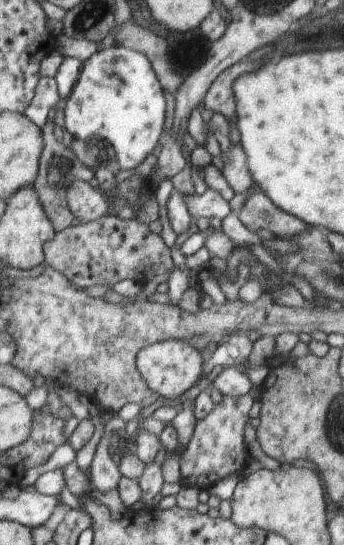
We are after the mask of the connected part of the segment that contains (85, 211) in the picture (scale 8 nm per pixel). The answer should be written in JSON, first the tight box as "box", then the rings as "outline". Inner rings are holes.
{"box":[67,180,110,222],"outline":[[[78,180],[67,189],[67,206],[74,217],[82,222],[92,222],[108,213],[110,203],[99,188]]]}

